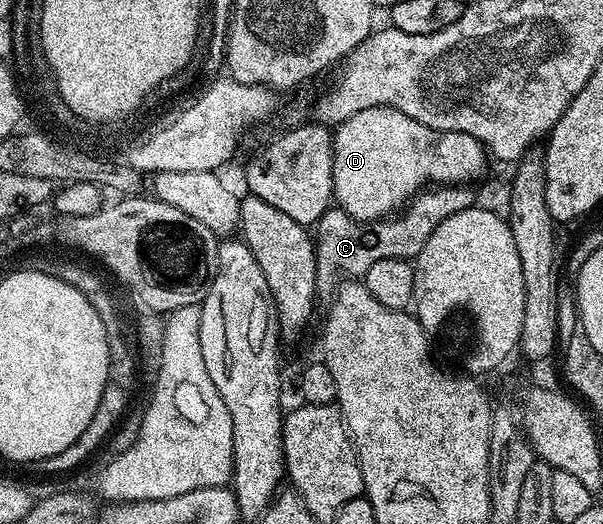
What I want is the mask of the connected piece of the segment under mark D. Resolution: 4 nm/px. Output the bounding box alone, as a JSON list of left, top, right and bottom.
[333,108,489,222]

